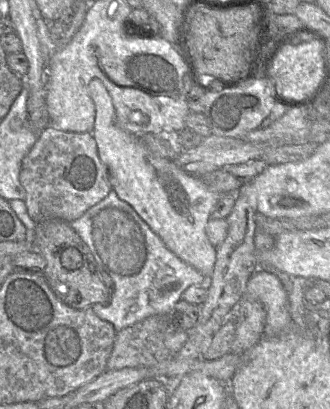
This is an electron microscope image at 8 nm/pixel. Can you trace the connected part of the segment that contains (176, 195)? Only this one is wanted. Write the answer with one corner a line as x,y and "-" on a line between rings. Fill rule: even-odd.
98,79
88,84
95,107
92,136
98,156
117,196
128,203
179,259
199,271
208,281
216,261
216,247
206,236
205,227
222,194
210,190
199,178
180,169
172,160
153,155
139,140
115,124
112,99

